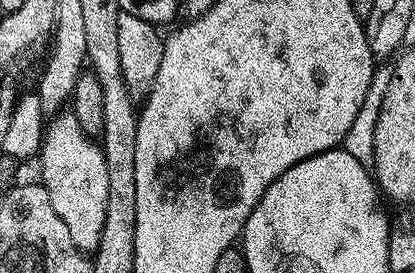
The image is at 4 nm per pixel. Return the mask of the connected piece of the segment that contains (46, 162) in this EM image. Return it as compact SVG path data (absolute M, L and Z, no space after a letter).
M62 109L45 124L40 144L42 176L40 182L52 201L52 209L64 221L76 249L93 253L100 245L104 213L108 213L108 165L101 146L80 129L80 121L68 109Z

